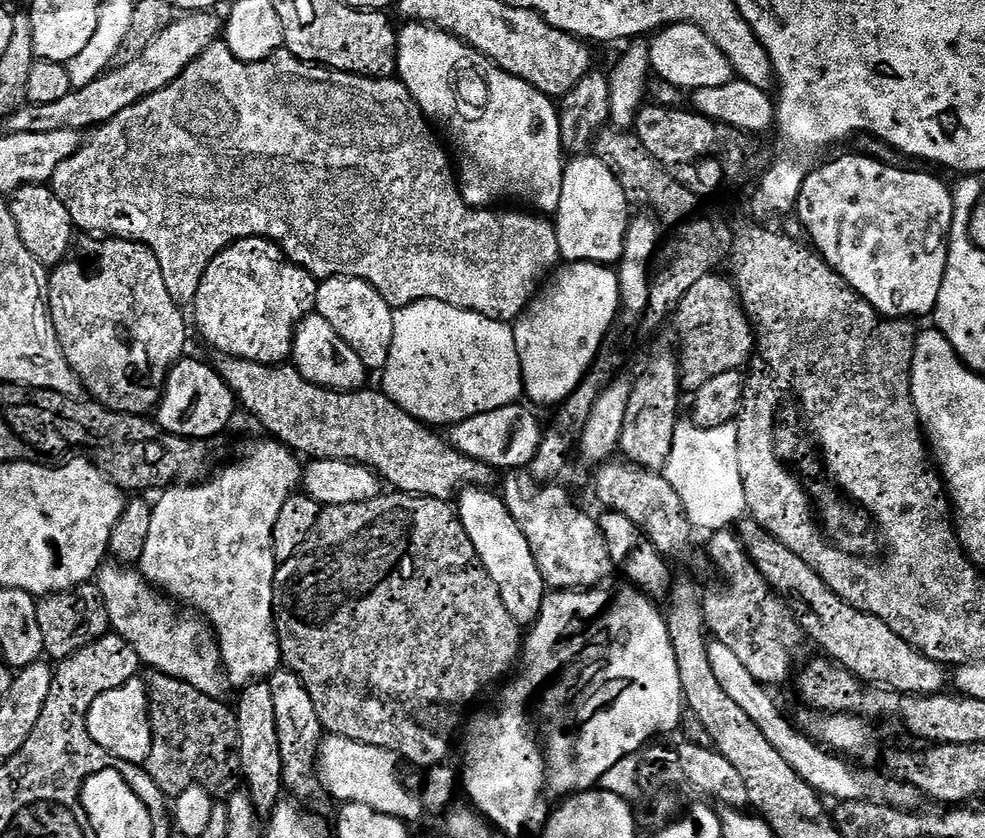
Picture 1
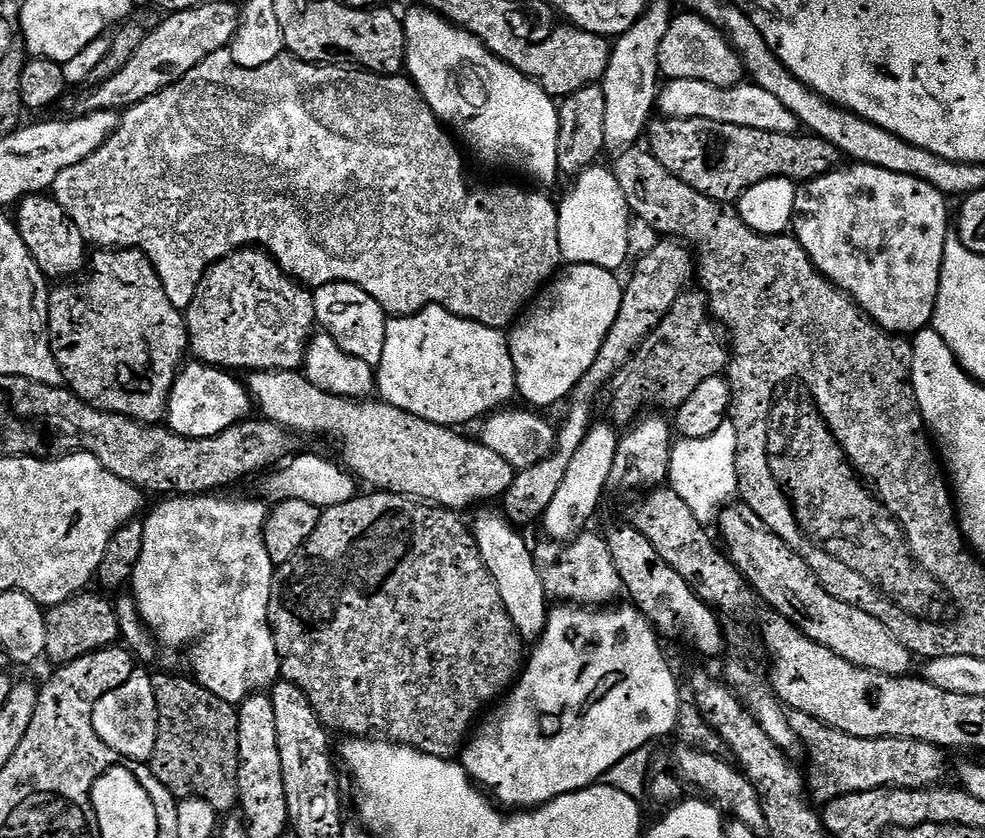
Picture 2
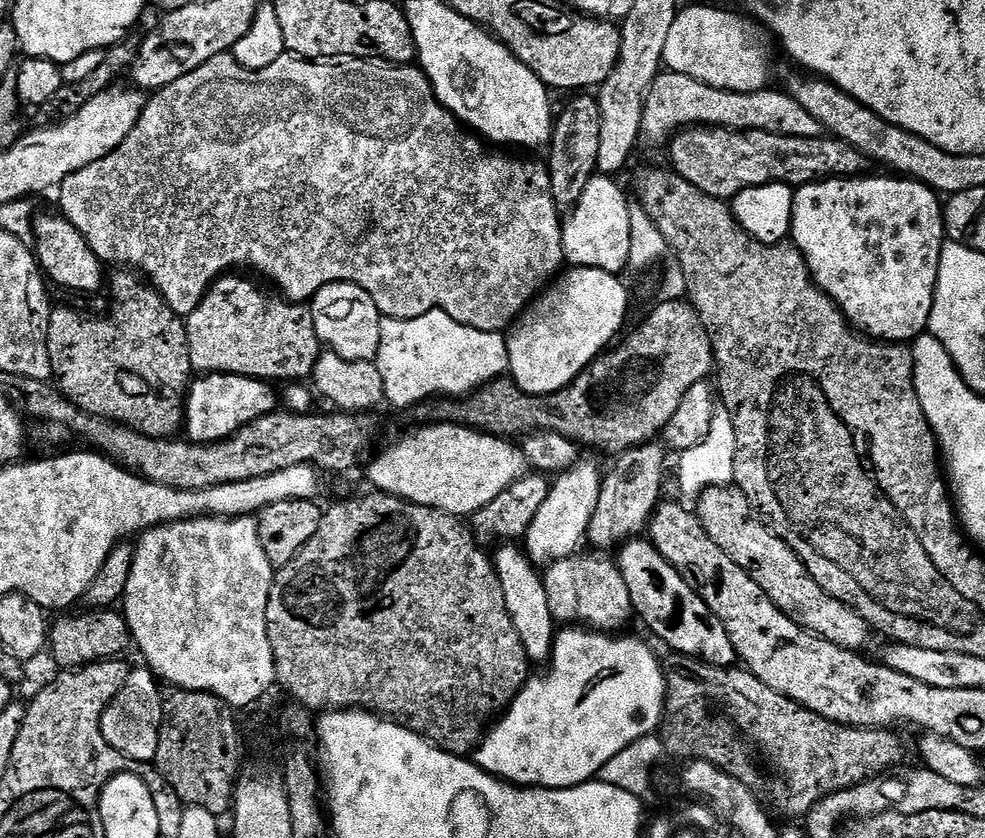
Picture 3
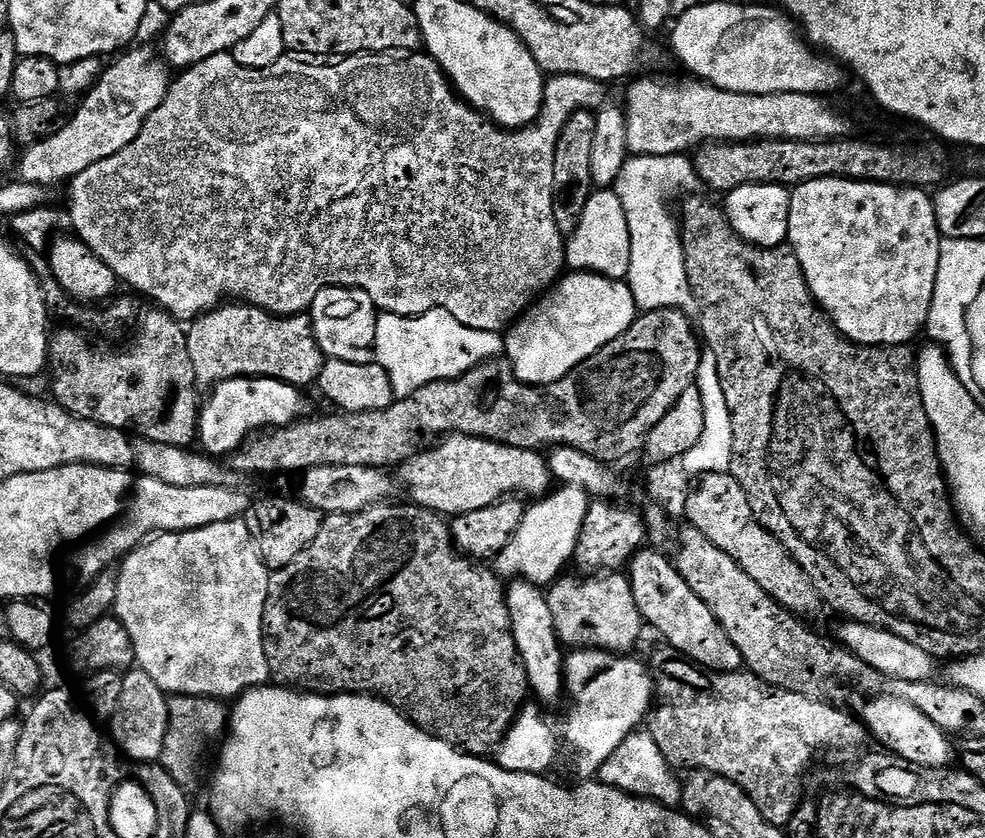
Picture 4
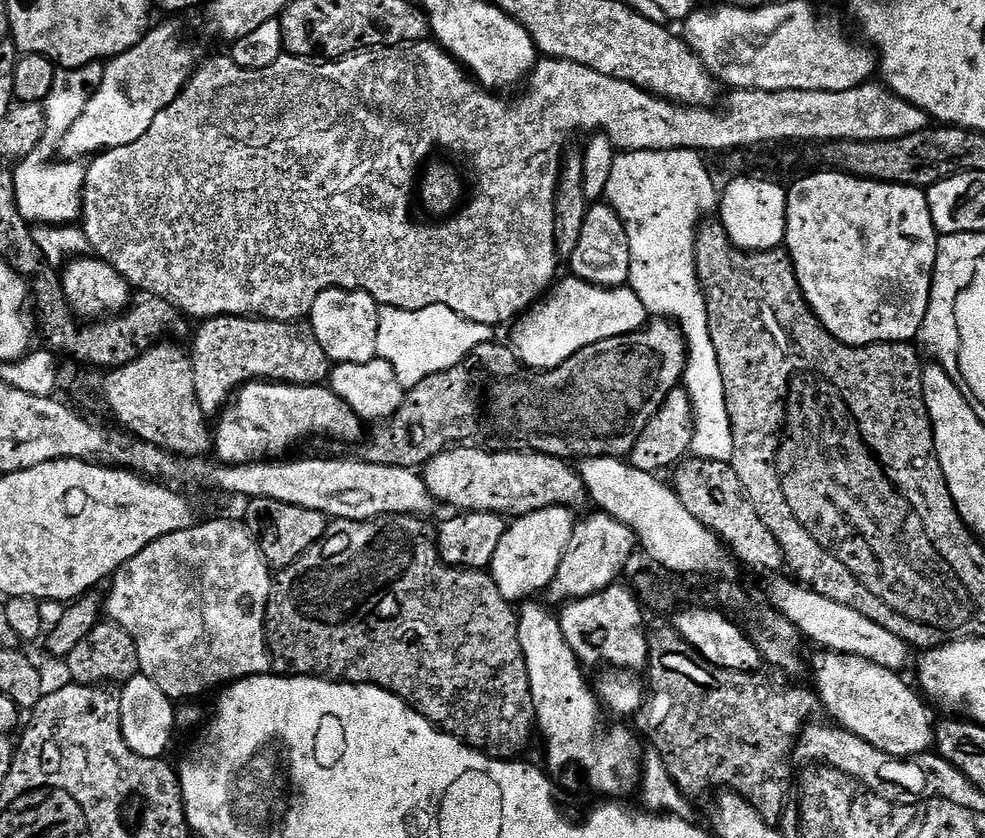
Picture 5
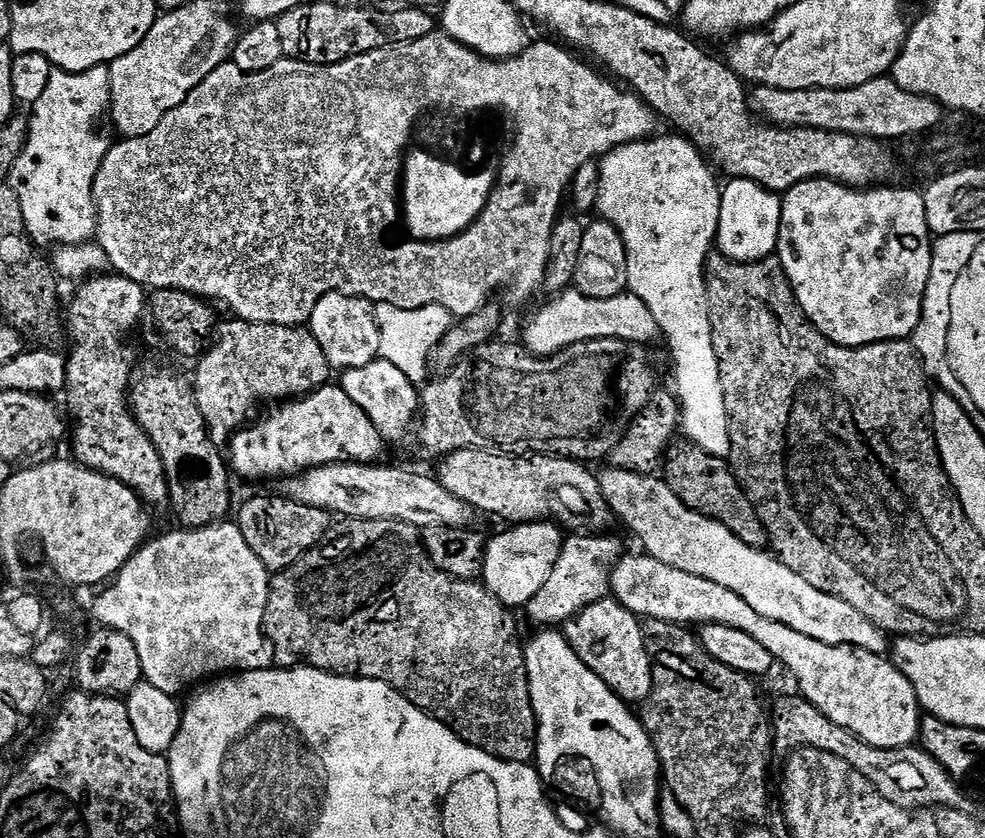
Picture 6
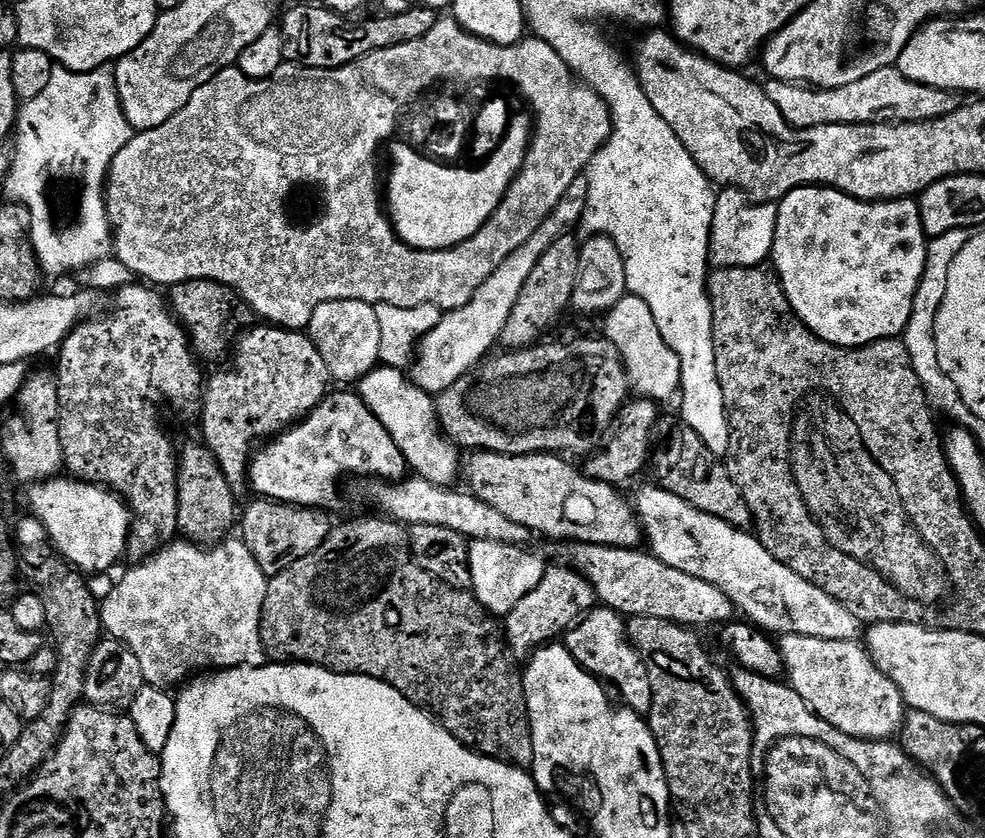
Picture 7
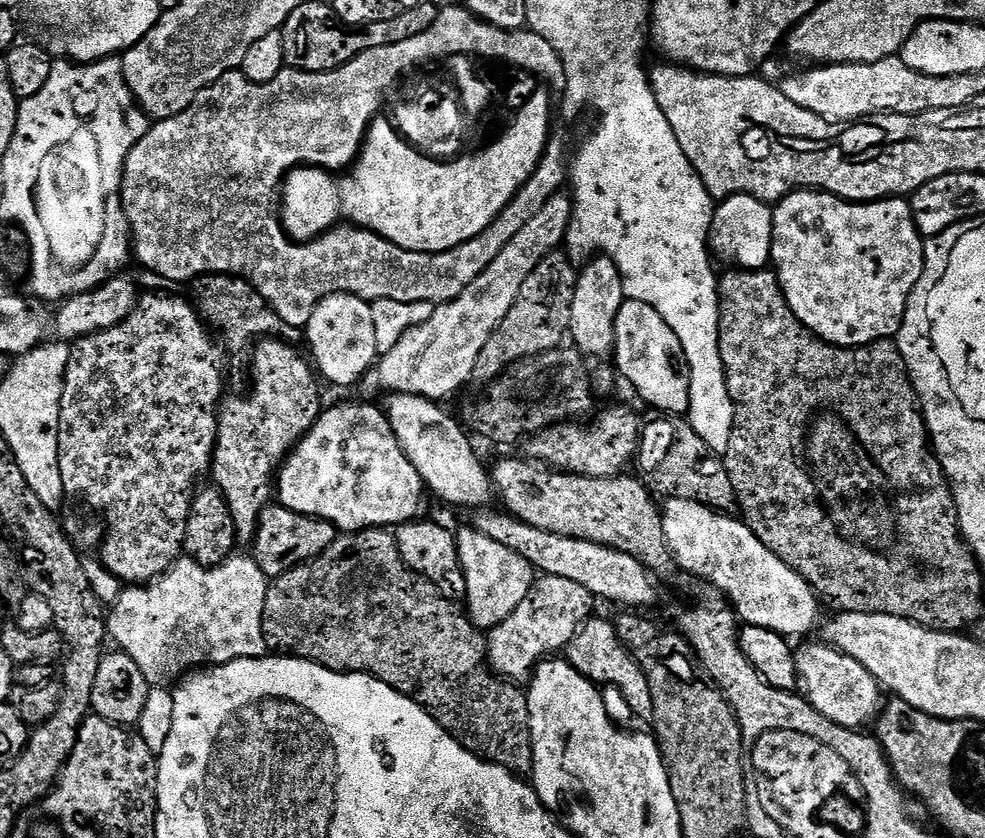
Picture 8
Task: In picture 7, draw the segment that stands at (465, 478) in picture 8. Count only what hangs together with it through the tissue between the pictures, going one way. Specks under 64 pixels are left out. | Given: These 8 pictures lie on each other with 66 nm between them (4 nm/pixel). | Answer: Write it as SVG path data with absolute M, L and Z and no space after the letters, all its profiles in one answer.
M377 366L359 380L358 394L364 399L369 410L378 418L378 422L382 422L382 426L386 426L386 430L390 430L390 438L394 438L398 450L402 450L404 461L408 463L409 469L419 479L426 482L434 482L443 488L457 483L455 481L456 476L458 480L462 472L462 456L460 460L459 454L461 455L461 453L458 451L457 445L453 444L444 435L440 420L436 416L436 406L433 397L429 393L423 392L418 385L413 384L411 379L401 369Z

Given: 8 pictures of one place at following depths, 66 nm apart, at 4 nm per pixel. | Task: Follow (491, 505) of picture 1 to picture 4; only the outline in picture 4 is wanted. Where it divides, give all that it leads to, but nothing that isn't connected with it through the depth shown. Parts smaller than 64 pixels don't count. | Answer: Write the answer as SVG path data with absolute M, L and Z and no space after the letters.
M516 578L507 585L506 599L512 618L512 633L526 666L531 691L538 699L552 704L566 692L566 656L560 653L562 645L556 634L554 614L550 614L547 595L537 585Z

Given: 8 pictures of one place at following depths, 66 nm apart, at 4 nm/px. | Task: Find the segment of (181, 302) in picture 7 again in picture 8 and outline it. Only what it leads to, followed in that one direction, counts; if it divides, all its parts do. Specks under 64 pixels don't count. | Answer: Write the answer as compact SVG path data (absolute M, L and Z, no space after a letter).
M209 272L207 276L198 276L191 281L190 288L190 300L200 313L200 319L214 329L215 335L222 341L223 351L225 348L236 360L242 359L244 355L245 359L249 355L254 344L252 336L275 338L285 342L296 342L299 336L301 339L301 329L290 326L285 320L278 318L278 314L266 302L266 298L262 298L262 294L258 294L258 290L254 290L254 286L240 276Z

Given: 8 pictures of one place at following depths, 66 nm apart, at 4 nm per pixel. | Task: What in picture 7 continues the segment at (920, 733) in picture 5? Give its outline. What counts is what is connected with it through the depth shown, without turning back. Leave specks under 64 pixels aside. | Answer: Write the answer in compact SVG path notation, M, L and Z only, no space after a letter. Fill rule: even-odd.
M576 542L571 545L568 556L571 567L582 573L586 582L596 592L596 599L603 607L613 608L621 616L649 616L650 618L666 618L675 624L697 626L696 624L720 624L724 626L737 615L738 609L718 586L710 586L710 582L702 582L702 578L694 578L682 570L674 570L674 566L666 566L651 551L640 548L611 548L609 544L595 542ZM784 634L779 637L778 647L780 656L784 659L784 672L786 673L787 683L798 694L802 694L802 698L812 711L817 712L837 733L848 736L857 736L860 740L884 740L887 736L895 737L900 729L904 727L904 718L906 715L906 705L904 703L904 695L898 690L898 686L894 686L894 682L890 682L890 678L886 678L886 674L882 674L882 670L878 670L878 666L872 660L867 647L863 643L856 640L827 640L826 638L814 638L806 634Z

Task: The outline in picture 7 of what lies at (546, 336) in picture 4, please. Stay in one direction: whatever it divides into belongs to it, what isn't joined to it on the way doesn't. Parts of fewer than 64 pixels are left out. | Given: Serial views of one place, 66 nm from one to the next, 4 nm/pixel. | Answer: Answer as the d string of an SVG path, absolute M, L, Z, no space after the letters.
M631 294L623 296L603 317L603 335L620 351L628 365L628 378L641 397L663 402L680 392L682 366L676 351L666 342L650 306L642 298Z

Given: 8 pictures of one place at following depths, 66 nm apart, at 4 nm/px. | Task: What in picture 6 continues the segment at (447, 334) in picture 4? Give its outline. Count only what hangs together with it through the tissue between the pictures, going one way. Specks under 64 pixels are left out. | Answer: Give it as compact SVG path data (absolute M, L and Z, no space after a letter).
M389 304L375 305L376 321L380 327L379 359L390 362L410 378L417 386L423 385L429 379L428 363L434 360L434 353L439 349L444 335L452 331L454 317L442 306L431 304L418 310L402 310Z

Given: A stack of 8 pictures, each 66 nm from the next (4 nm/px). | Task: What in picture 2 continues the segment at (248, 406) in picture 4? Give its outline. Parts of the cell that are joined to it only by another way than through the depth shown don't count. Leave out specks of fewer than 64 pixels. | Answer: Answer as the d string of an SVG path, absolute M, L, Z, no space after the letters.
M188 362L181 367L172 393L168 399L168 415L166 417L166 427L171 432L186 438L214 438L214 434L222 434L230 426L240 423L249 415L250 393L243 383L235 380L231 371L223 368L213 368L210 364L199 362Z

